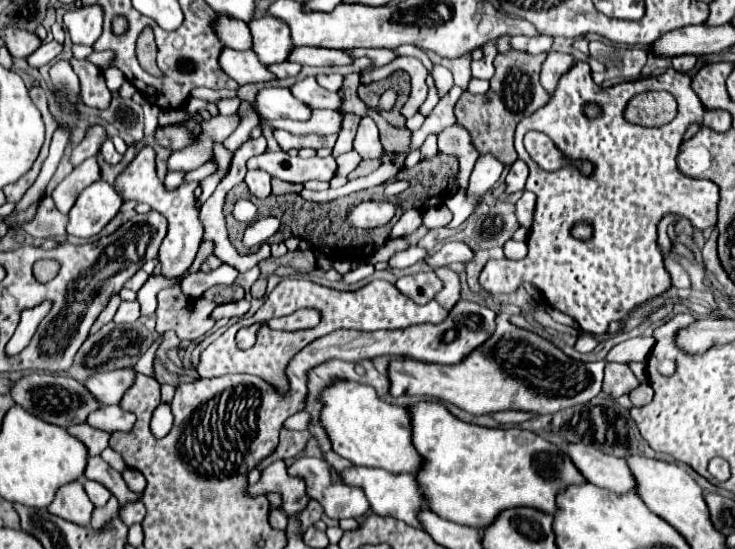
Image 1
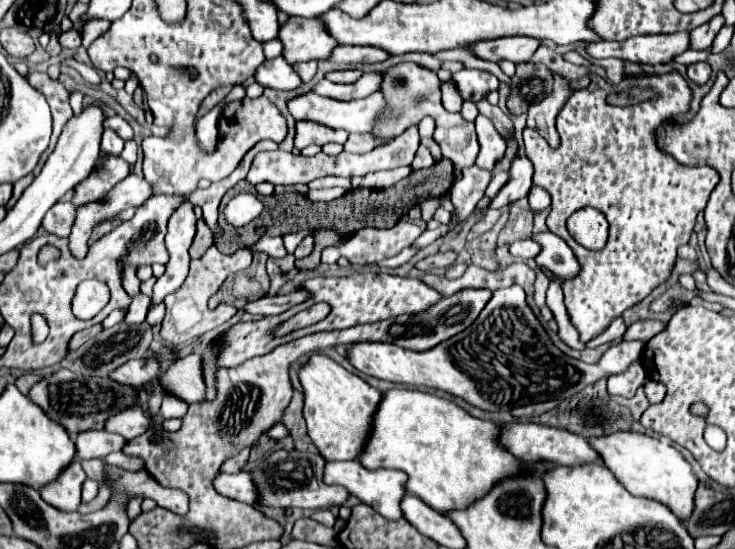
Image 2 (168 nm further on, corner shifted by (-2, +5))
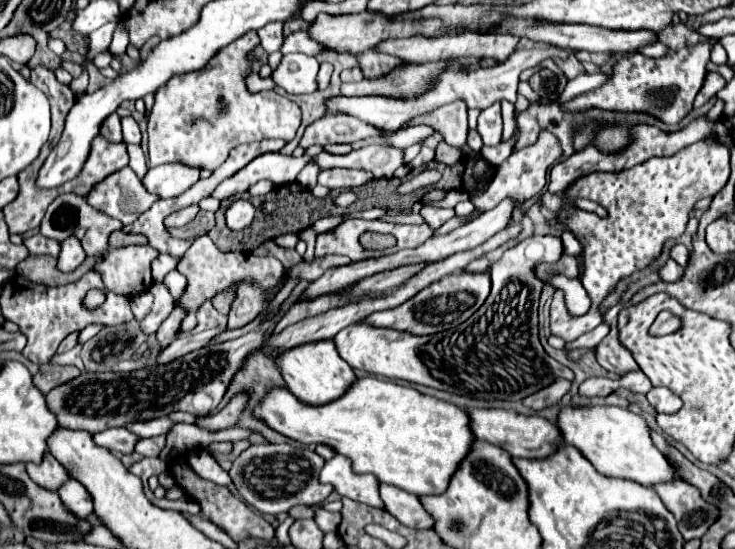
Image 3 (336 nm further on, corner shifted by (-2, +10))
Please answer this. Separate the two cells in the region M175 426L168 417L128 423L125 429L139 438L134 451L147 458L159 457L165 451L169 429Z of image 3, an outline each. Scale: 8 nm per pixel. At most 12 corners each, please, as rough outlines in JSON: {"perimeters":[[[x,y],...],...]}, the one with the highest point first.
{"perimeters":[[[166,416],[126,424],[138,438],[167,436],[174,422]],[[167,436],[139,438],[134,451],[147,458],[165,451]]]}

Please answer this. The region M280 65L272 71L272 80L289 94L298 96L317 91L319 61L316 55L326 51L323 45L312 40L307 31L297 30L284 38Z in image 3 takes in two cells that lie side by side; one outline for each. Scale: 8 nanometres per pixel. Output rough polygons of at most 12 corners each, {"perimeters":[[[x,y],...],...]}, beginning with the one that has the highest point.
{"perimeters":[[[297,30],[284,38],[282,55],[316,56],[326,51],[307,31]],[[283,55],[272,80],[289,94],[317,91],[319,61]]]}

